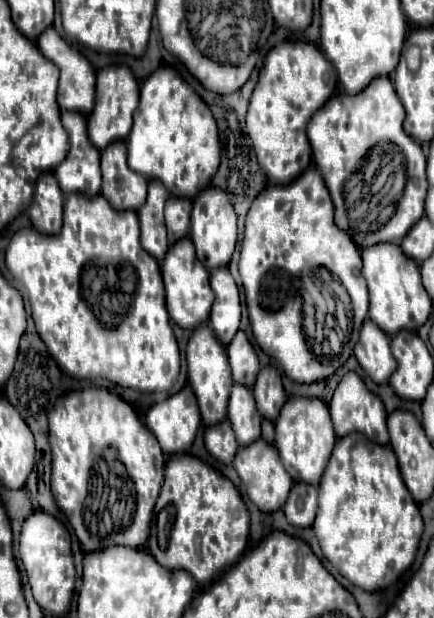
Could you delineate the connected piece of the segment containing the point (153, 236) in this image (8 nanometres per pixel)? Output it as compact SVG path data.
M160 180L148 182L148 198L138 208L140 218L140 242L144 250L148 250L160 262L168 250L166 226L164 226L164 204L168 198L168 190L160 186Z

